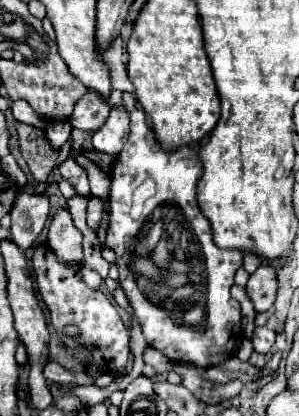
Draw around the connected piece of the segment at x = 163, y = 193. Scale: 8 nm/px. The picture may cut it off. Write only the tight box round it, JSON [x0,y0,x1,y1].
[107,93,243,367]

